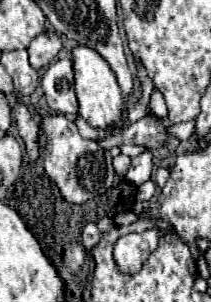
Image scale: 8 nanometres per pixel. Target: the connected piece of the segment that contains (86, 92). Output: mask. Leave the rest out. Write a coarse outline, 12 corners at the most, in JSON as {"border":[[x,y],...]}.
{"border":[[71,48],[79,116],[93,128],[119,122],[123,94],[107,60]]}

